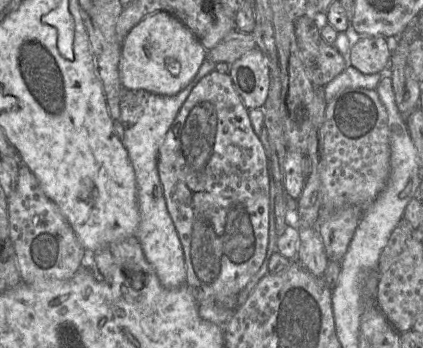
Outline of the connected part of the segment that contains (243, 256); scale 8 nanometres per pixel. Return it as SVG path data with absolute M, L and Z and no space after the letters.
M212 71L204 76L192 89L181 106L175 120L165 135L158 152L158 174L163 188L168 212L172 218L183 247L186 277L185 283L197 302L214 302L236 297L250 279L258 272L265 259L269 243L269 174L264 147L255 134L249 119L248 108L234 88L229 74Z

